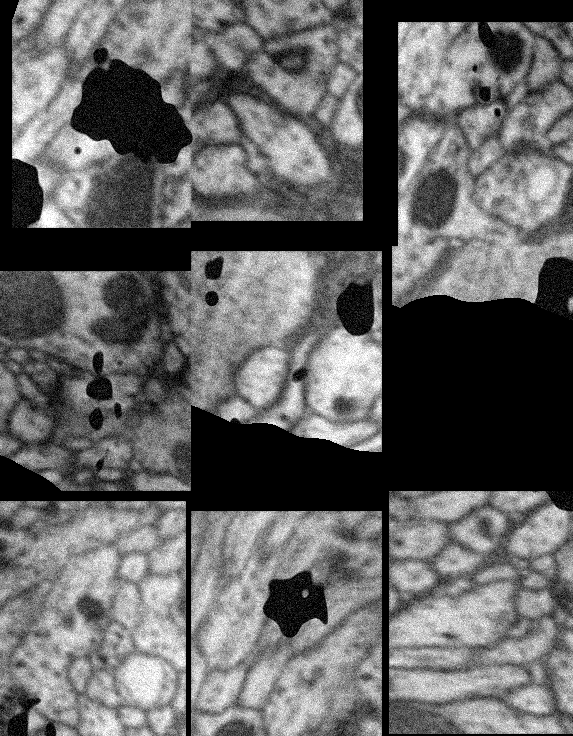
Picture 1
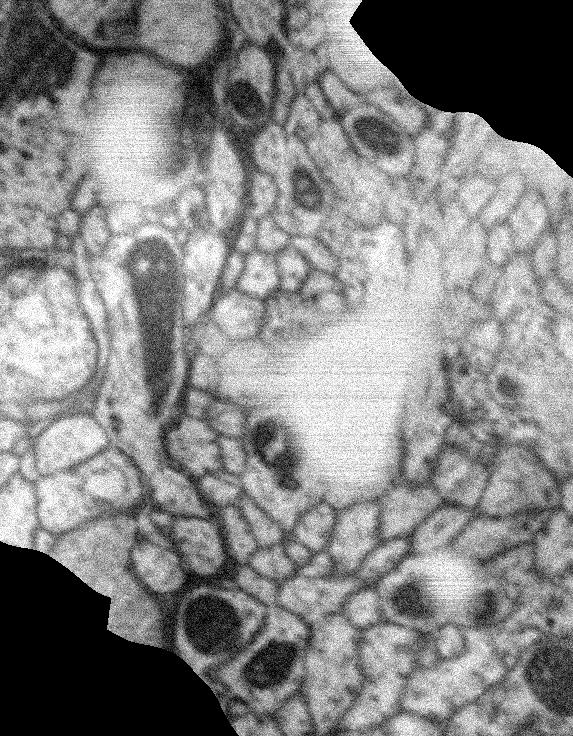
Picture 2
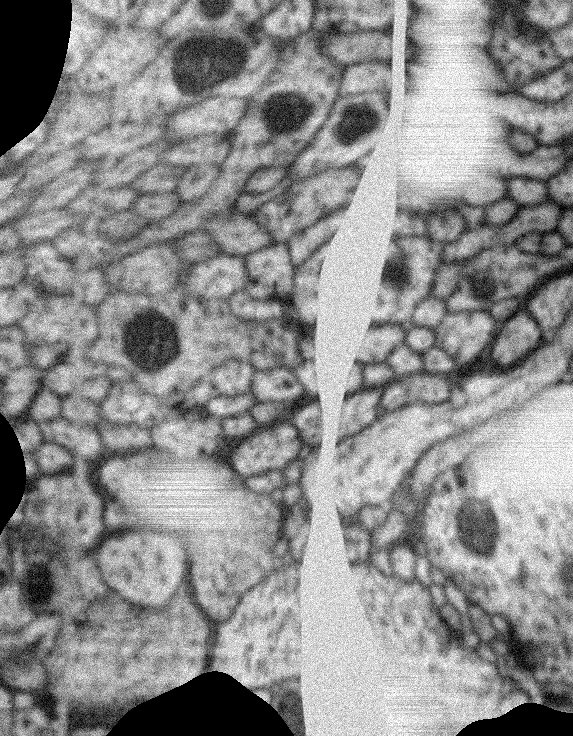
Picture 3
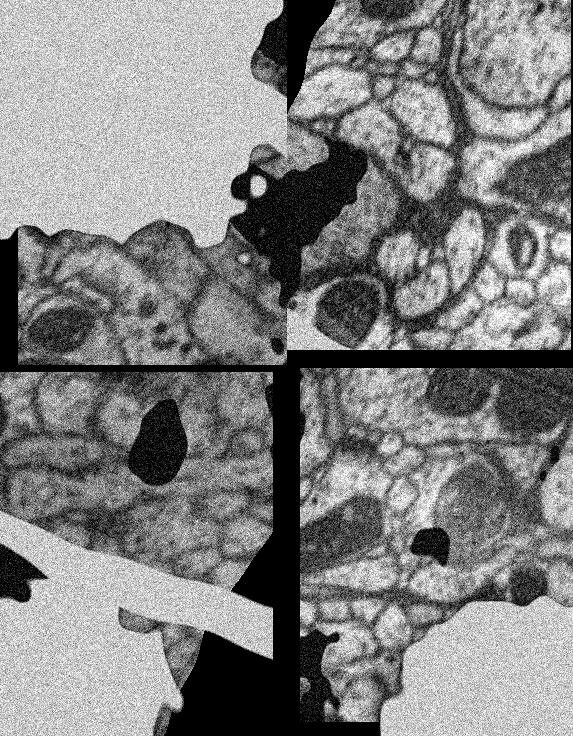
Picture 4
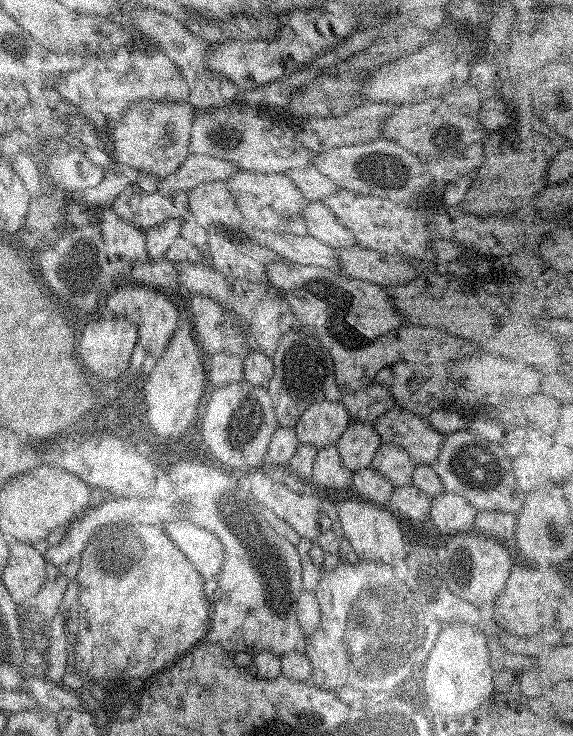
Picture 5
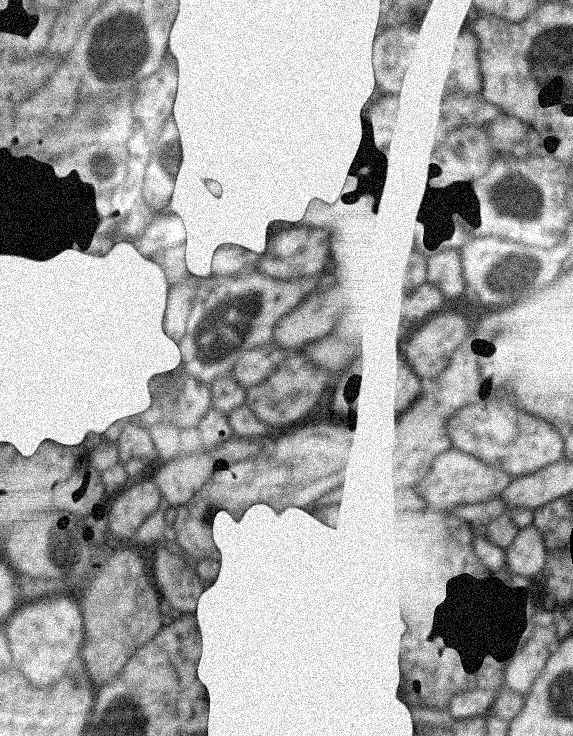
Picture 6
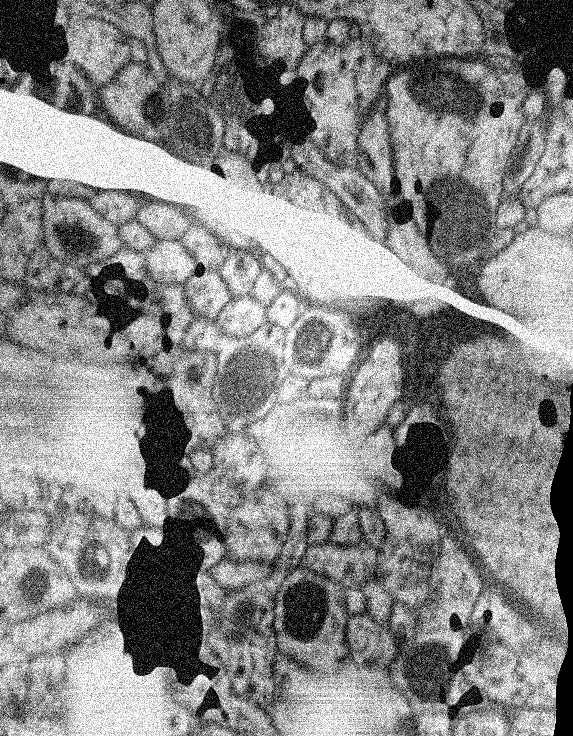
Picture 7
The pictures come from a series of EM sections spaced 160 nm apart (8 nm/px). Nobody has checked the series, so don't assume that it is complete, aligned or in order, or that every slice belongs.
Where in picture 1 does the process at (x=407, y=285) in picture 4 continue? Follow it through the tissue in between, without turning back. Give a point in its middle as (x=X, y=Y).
(x=209, y=123)

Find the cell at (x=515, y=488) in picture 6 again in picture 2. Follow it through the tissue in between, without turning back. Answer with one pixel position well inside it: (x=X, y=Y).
(x=13, y=522)

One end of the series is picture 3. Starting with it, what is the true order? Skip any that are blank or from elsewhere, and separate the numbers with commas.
3, 6, 2, 4, 5, 7, 1

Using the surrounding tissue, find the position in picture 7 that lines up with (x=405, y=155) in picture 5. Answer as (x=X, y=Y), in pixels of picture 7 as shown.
(x=80, y=579)

